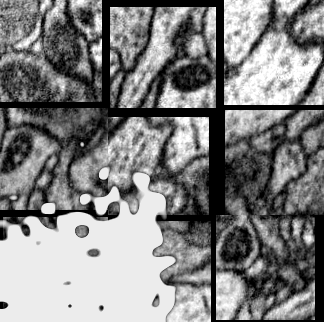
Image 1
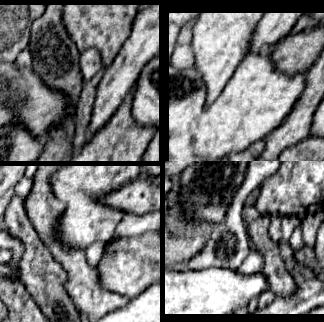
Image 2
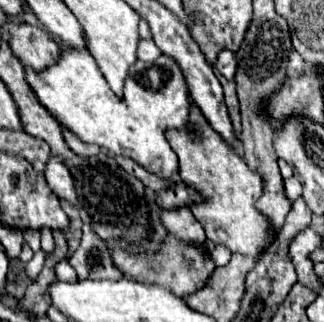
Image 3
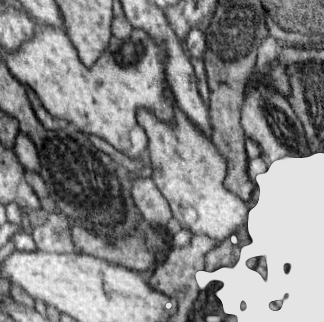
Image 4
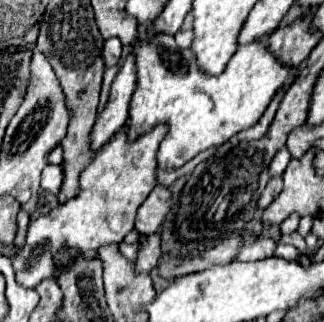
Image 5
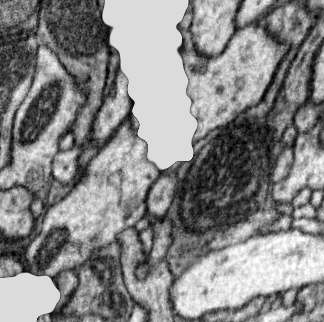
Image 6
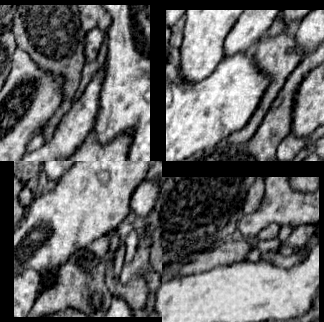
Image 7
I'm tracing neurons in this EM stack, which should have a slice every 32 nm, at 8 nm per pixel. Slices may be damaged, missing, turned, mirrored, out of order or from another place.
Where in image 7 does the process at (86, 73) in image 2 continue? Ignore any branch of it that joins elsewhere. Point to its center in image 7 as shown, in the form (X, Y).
(93, 44)

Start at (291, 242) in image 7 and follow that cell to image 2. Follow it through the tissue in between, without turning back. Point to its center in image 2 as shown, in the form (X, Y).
(311, 224)

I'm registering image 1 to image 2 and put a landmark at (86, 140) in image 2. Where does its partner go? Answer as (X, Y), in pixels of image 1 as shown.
(107, 131)

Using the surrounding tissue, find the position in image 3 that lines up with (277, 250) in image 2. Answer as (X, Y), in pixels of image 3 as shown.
(44, 262)

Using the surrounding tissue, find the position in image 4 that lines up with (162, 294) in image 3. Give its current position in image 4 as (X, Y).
(126, 271)

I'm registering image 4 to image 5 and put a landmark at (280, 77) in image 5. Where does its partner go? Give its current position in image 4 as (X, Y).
(26, 66)

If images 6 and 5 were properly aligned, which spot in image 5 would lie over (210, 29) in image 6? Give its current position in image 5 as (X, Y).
(208, 50)

